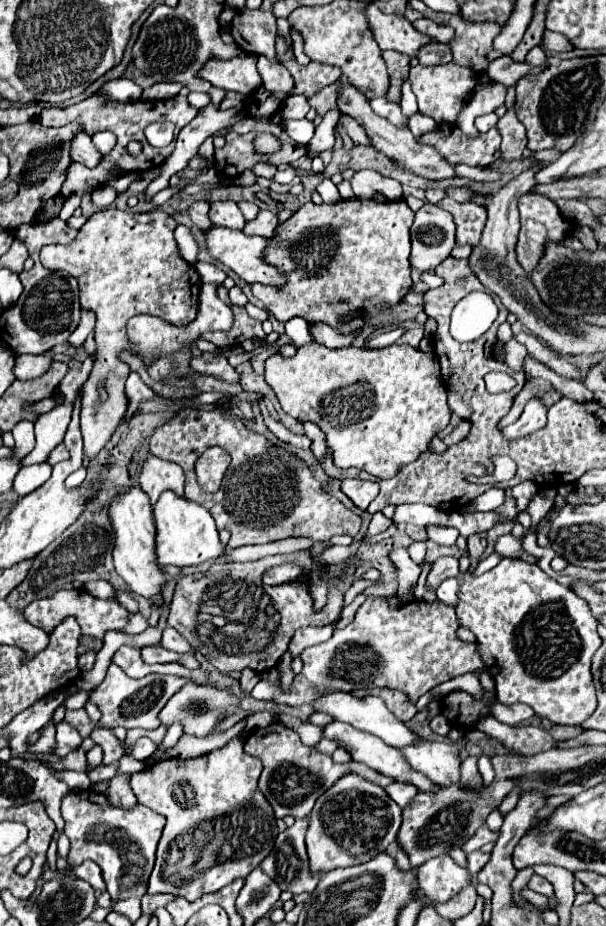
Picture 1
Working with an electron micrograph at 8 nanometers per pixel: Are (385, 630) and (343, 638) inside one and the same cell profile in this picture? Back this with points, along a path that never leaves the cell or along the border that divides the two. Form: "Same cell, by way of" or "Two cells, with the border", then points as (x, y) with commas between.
Same cell, by way of (364, 635)

